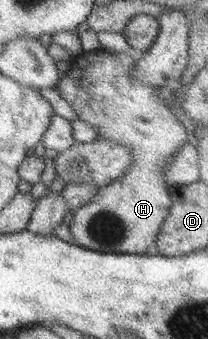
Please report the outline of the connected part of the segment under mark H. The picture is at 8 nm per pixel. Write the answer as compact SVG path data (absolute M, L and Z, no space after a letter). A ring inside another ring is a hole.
M97 50L81 53L72 57L72 66L60 77L57 90L73 108L78 120L90 124L97 131L98 139L107 139L113 143L124 144L130 148L133 164L123 178L117 178L107 187L98 189L92 200L81 208L76 208L74 221L70 224L71 236L76 245L83 249L94 250L105 254L144 254L153 250L163 221L172 206L171 184L165 179L165 167L171 163L171 156L188 142L187 130L173 114L175 99L168 104L155 94L157 87L145 84L132 75L133 58L127 53L113 53L109 50Z

